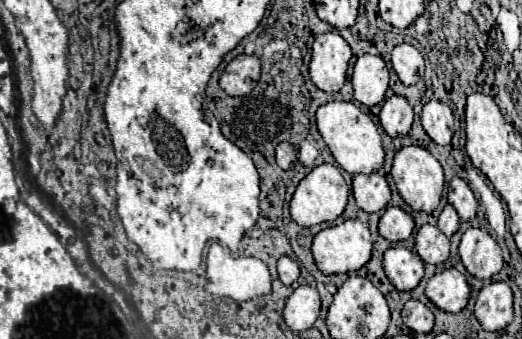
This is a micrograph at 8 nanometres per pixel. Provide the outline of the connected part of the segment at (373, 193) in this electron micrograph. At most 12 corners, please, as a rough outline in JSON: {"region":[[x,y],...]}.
{"region":[[357,174],[353,196],[361,210],[379,212],[391,200],[383,176]]}

